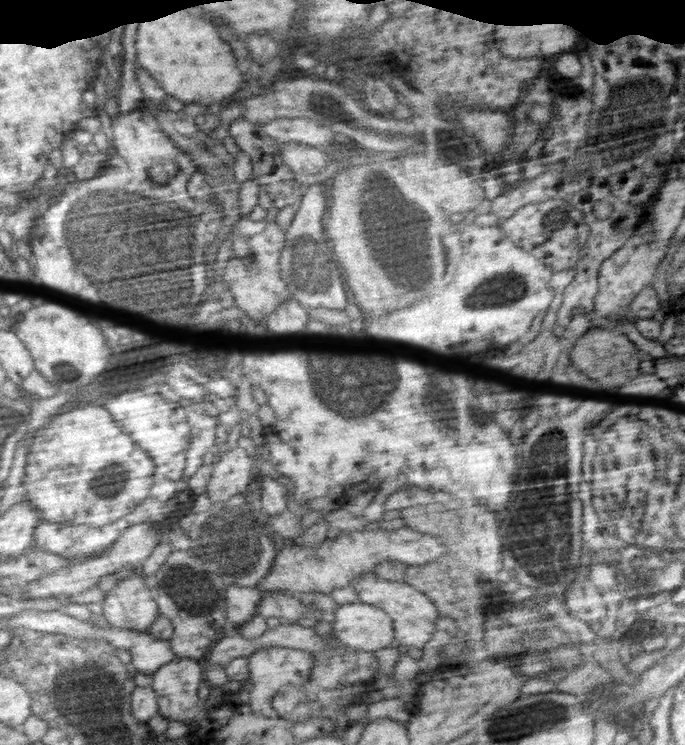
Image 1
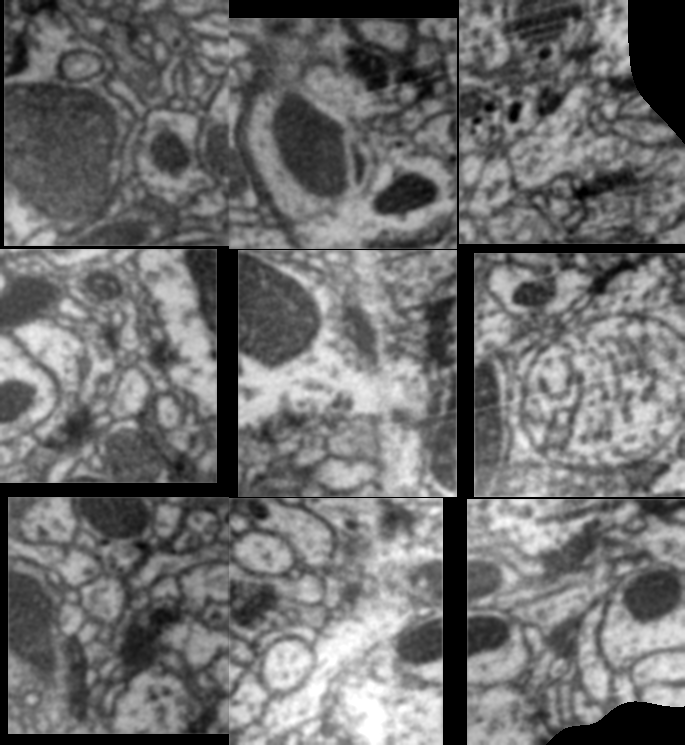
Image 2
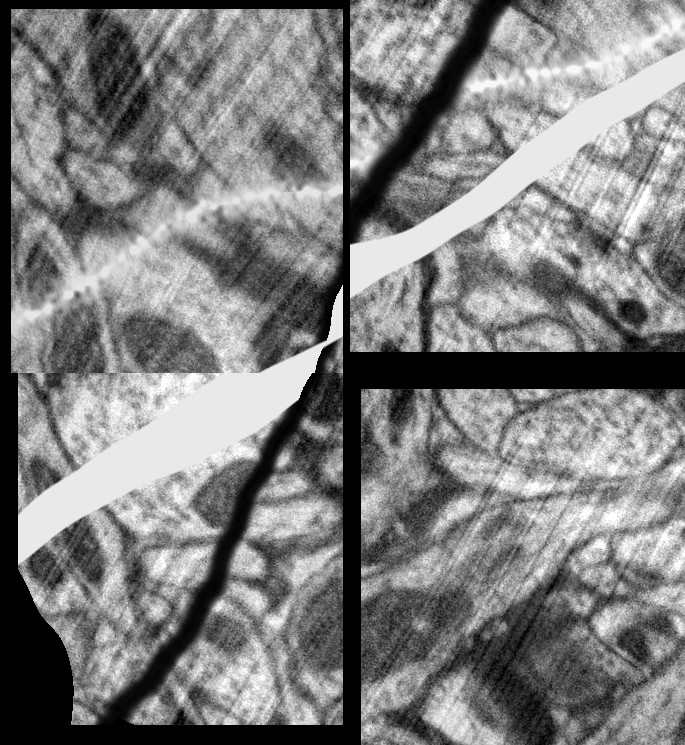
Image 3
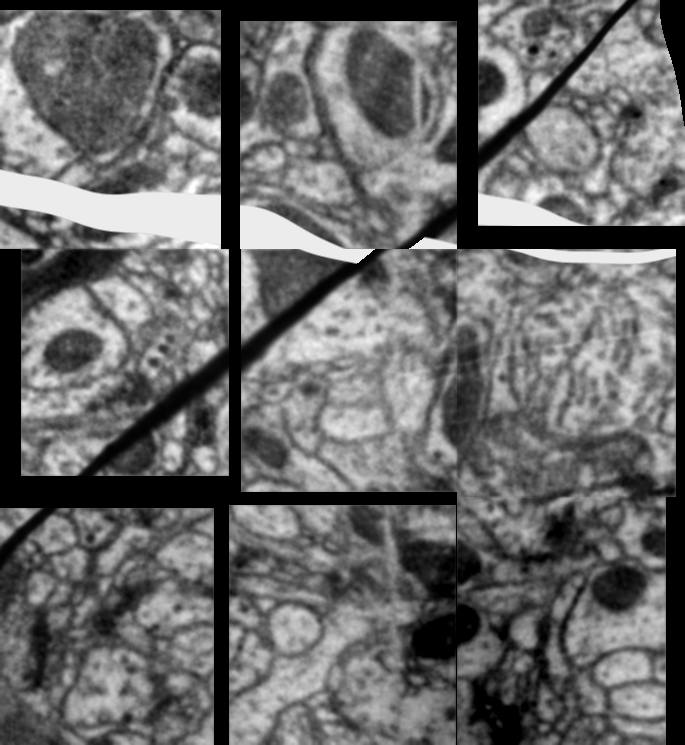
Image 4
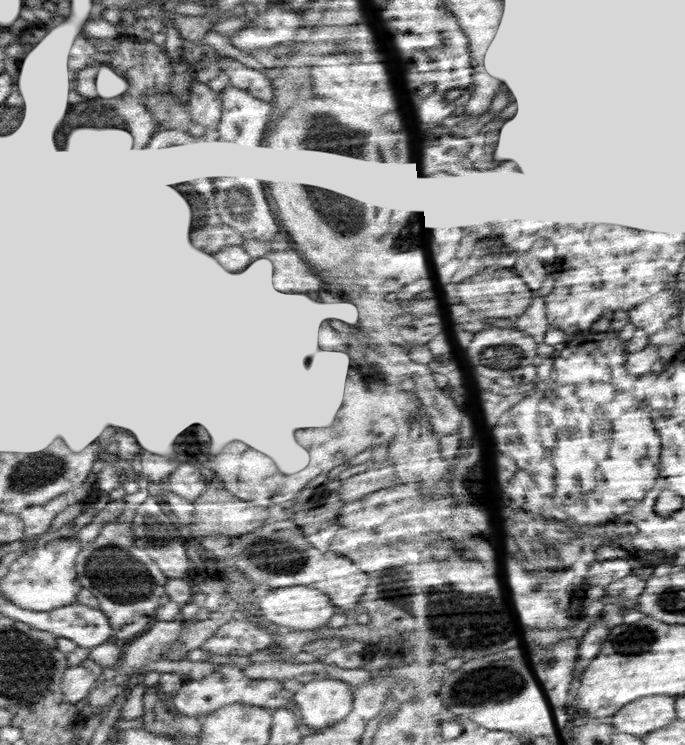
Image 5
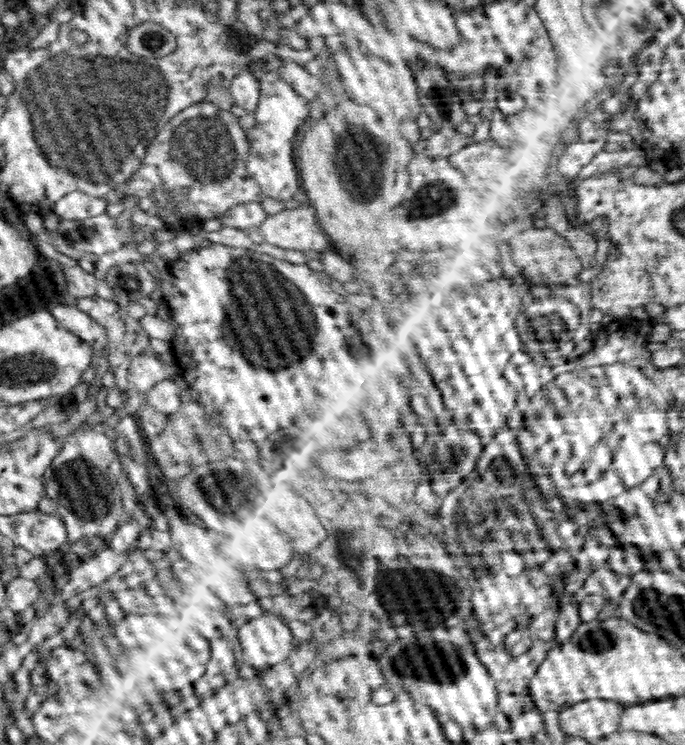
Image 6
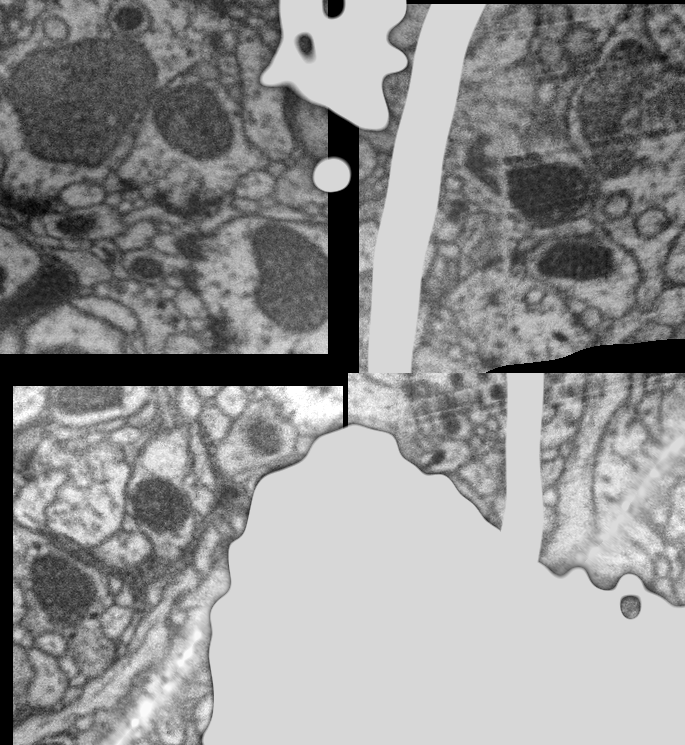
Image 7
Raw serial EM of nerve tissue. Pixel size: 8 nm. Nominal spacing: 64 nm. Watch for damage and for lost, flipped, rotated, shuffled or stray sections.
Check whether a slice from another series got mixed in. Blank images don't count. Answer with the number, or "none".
3

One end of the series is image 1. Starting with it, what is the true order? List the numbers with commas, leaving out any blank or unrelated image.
1, 2, 4, 5, 6, 7

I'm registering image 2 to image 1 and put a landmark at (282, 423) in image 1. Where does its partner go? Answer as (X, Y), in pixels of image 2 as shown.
(179, 346)

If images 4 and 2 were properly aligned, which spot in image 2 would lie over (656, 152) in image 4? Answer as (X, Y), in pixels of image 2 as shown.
(608, 225)

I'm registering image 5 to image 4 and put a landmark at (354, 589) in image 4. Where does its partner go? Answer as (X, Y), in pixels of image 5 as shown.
(384, 655)

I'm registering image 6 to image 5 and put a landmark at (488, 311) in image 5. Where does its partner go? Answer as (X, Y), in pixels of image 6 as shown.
(536, 276)

